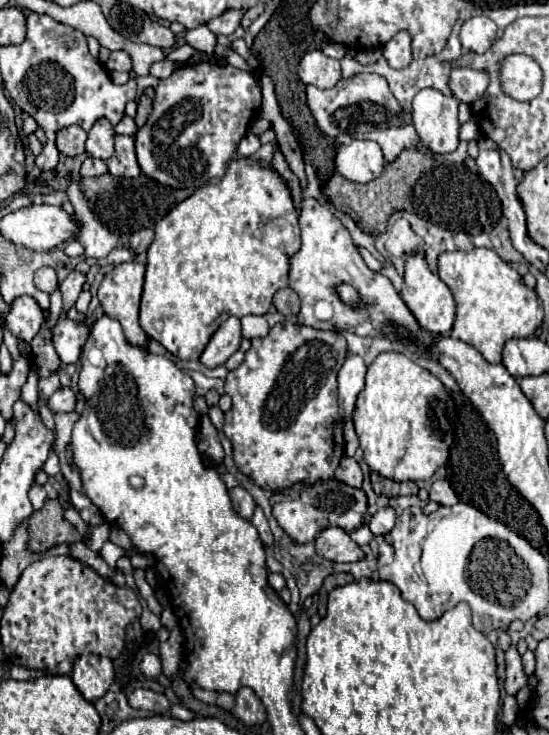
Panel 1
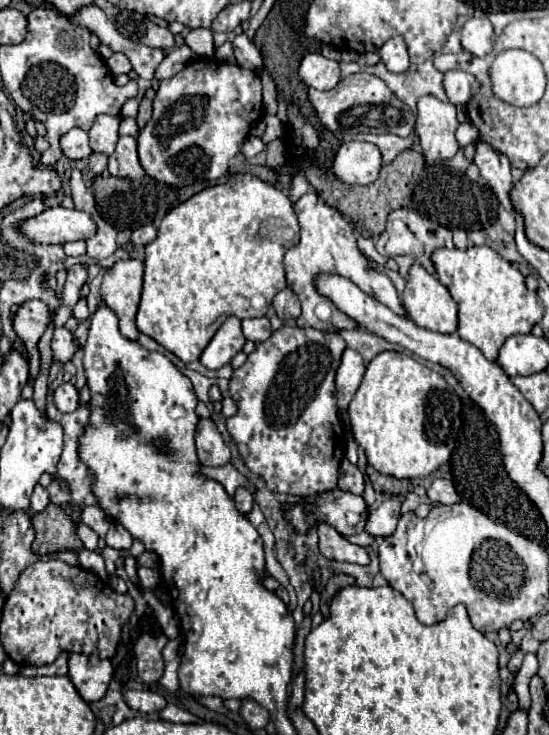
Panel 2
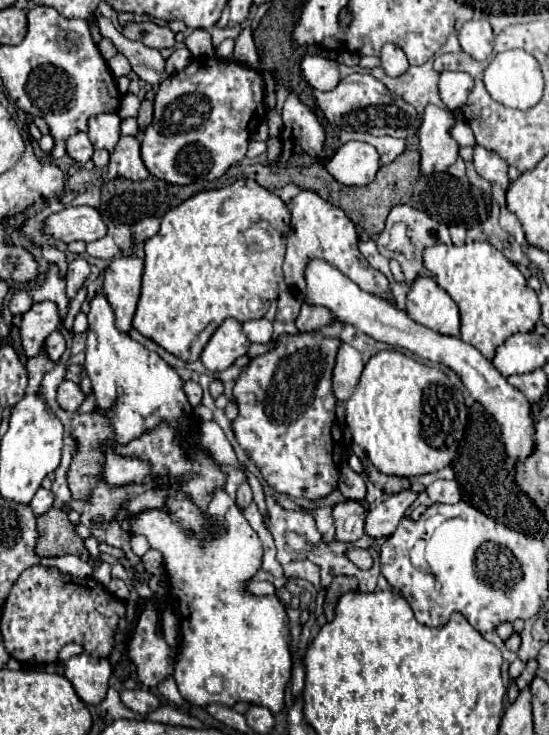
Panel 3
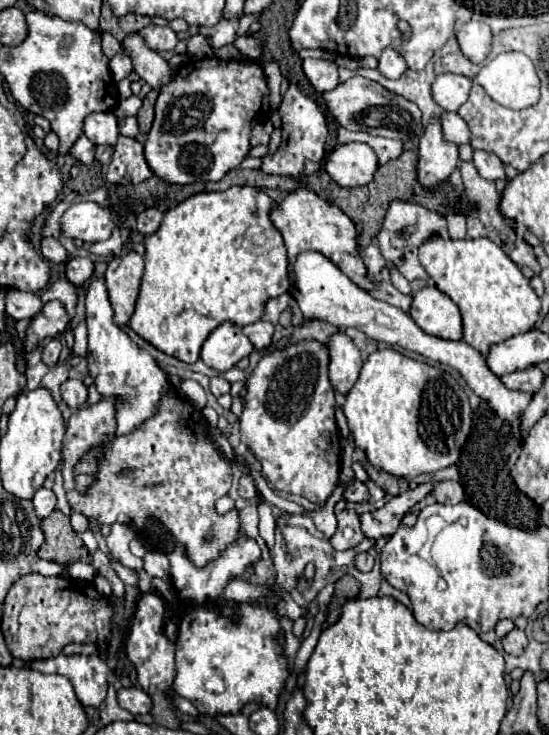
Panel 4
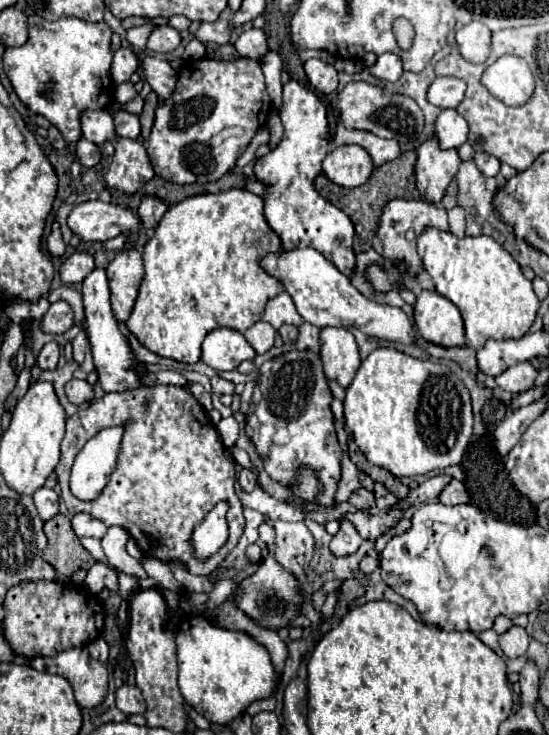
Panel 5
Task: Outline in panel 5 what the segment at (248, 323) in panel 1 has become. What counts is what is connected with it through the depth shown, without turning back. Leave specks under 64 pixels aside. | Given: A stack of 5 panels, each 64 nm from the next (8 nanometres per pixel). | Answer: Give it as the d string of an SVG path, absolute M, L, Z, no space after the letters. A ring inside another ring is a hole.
M260 320L260 322L256 322L254 326L250 326L250 328L244 332L244 336L246 336L246 340L250 342L250 346L252 346L258 354L264 354L266 350L270 350L270 348L274 346L276 330L274 330L268 322Z

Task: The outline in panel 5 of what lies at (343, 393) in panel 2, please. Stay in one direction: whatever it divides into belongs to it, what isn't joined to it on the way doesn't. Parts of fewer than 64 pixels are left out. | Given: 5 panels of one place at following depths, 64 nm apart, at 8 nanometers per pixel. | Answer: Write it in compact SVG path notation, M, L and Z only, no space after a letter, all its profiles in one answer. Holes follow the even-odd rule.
M322 328L320 342L320 356L328 380L336 380L340 386L348 388L360 368L358 346L352 332L346 328Z

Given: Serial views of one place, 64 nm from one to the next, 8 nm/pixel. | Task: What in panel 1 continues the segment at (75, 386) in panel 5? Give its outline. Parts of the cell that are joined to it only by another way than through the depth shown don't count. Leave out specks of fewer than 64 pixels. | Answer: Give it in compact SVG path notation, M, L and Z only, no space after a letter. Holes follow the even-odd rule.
M58 388L50 398L48 398L48 408L58 414L58 412L72 412L76 404L76 394L70 388Z

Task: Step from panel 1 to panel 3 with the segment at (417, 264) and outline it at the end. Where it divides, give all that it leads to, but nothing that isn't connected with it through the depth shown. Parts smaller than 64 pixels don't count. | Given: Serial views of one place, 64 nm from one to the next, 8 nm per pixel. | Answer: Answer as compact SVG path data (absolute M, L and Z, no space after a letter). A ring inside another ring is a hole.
M420 274L410 284L406 296L406 314L414 322L434 332L448 336L460 334L460 316L456 302L430 276Z

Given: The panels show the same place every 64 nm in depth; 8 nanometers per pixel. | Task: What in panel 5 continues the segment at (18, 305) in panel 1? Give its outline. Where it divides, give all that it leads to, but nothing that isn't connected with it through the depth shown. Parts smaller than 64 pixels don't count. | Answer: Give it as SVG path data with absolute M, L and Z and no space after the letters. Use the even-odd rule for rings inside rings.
M54 302L40 320L40 328L46 334L64 334L74 324L74 314L66 302Z

